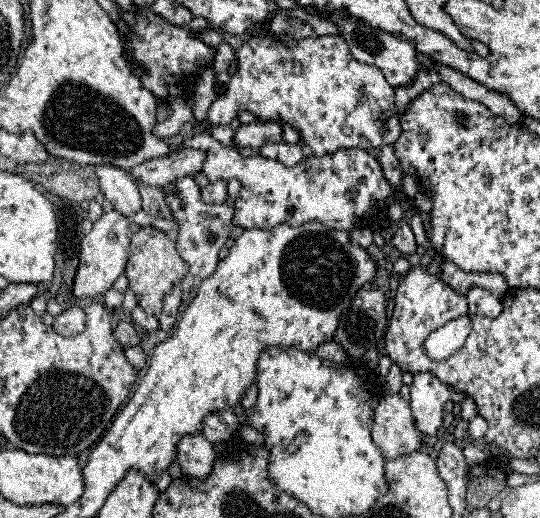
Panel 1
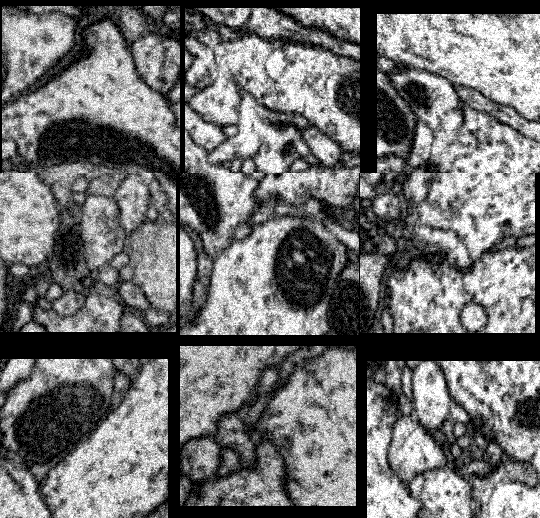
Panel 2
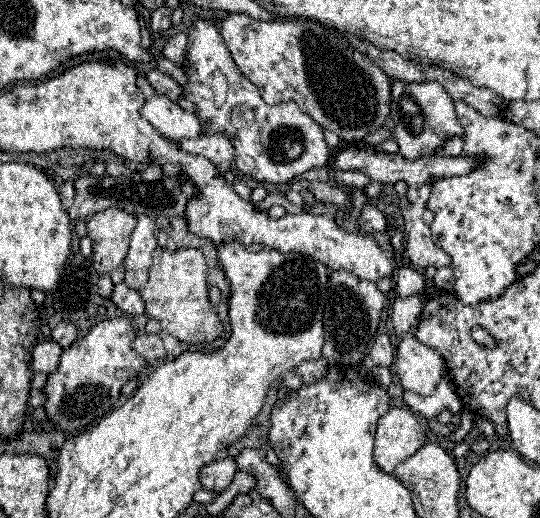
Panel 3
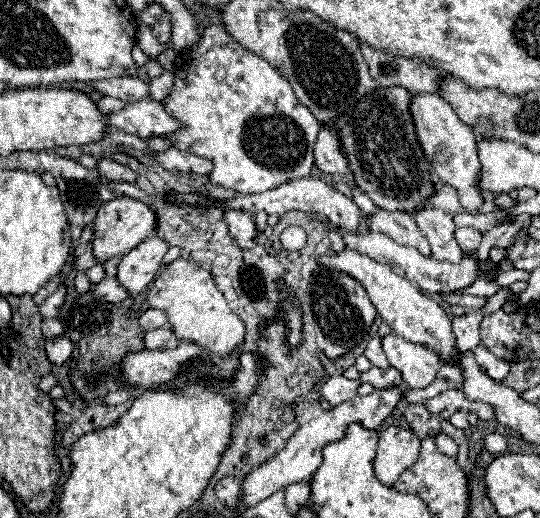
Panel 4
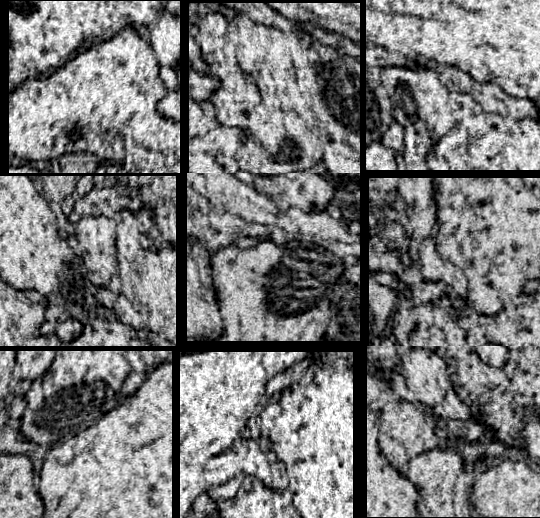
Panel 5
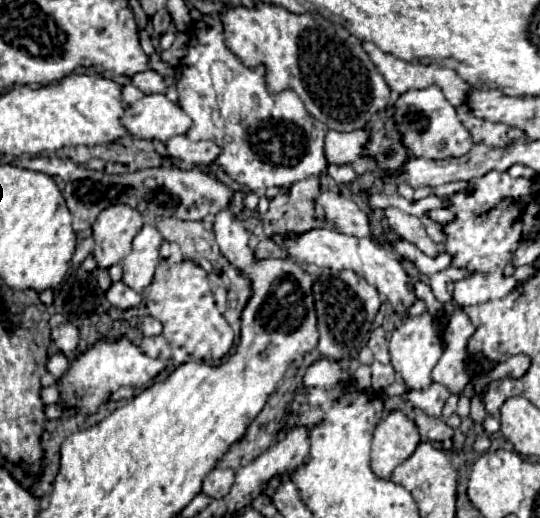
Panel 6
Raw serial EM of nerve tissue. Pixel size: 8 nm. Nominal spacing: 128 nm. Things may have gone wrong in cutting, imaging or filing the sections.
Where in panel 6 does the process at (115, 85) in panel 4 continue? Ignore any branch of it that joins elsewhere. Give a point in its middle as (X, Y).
(149, 81)

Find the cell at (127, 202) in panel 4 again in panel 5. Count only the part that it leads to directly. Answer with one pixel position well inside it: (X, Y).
(97, 238)

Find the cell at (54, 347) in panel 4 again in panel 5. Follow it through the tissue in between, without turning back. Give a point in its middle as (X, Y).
(71, 329)

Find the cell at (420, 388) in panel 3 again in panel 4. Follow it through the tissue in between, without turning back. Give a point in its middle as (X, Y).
(414, 359)

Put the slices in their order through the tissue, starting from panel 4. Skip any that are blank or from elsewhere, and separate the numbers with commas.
4, 6, 3, 5, 2, 1

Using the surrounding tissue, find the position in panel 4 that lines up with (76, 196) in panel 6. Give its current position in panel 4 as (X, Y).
(69, 196)

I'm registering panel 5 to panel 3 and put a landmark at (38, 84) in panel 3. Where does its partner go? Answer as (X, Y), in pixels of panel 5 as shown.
(50, 82)

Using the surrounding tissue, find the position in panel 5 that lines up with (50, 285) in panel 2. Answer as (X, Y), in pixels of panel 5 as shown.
(57, 309)

